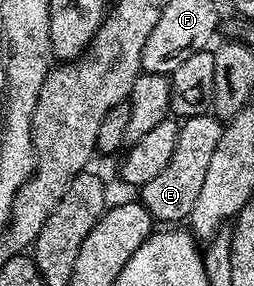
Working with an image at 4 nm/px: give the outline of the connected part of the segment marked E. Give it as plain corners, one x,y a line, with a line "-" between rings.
215,115
189,116
180,124
178,146
174,146
174,154
170,163
138,190
139,203
144,205
153,221
161,225
172,226
177,222
187,221
194,210
194,201
202,190
202,182
206,182
206,170
210,167
210,158
218,146
218,138
222,138
224,124

